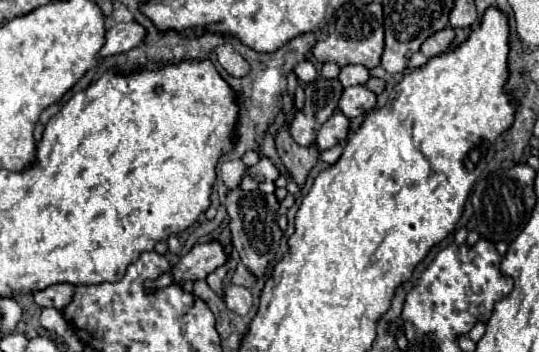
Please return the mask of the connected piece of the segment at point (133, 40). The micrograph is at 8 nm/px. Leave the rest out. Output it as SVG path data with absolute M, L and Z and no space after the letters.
M135 22L115 24L105 34L105 44L99 50L99 58L107 58L107 56L129 52L131 48L135 48L135 46L139 46L143 42L143 36L145 36L143 26L139 26Z

